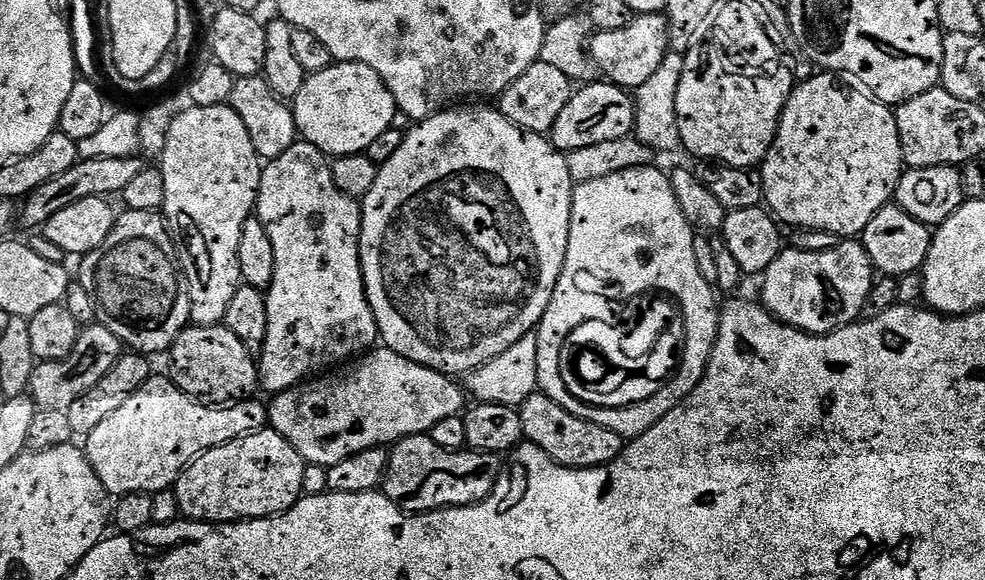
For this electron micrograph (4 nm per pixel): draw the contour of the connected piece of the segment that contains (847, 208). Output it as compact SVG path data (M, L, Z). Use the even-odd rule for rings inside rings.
M823 70L815 74L801 84L799 81L788 95L776 137L759 169L764 181L763 203L781 225L829 232L837 238L856 238L863 233L870 218L893 199L900 174L906 168L896 113L889 105L873 98L872 93L864 91L862 82L853 76Z

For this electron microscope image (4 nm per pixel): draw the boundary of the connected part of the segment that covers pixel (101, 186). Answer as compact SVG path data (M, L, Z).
M135 155L126 158L77 160L74 166L70 166L70 170L66 170L66 174L58 174L58 178L50 178L50 182L38 186L38 190L34 190L31 196L23 201L24 209L21 212L19 209L18 224L24 228L40 230L46 222L50 222L50 218L54 218L54 214L66 210L66 206L74 206L74 202L82 202L82 198L119 197L126 190L126 185L138 174L142 174L146 164L140 159L139 155Z

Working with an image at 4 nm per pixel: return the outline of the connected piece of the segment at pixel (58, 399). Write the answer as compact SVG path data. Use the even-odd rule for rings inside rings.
M97 322L83 329L74 346L74 350L66 358L58 362L40 362L32 370L30 397L39 411L62 410L67 412L82 394L89 392L95 384L102 382L102 378L118 362L122 355L122 345L117 336L106 330L103 322Z

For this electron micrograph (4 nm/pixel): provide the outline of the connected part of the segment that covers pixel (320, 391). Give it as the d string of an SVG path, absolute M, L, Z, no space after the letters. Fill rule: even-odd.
M380 346L345 363L331 374L309 379L295 388L289 388L287 392L273 395L268 408L270 428L295 446L296 453L304 457L307 463L331 466L367 448L392 446L408 436L431 433L435 424L451 416L459 417L465 411L466 396L461 385L459 388L452 380L455 379L451 375L410 362L391 348Z

